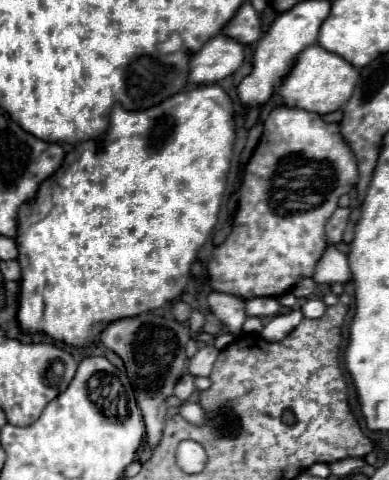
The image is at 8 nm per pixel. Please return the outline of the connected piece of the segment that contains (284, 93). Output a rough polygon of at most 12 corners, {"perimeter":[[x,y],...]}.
{"perimeter":[[316,44],[278,92],[316,114],[350,100],[358,70]]}

